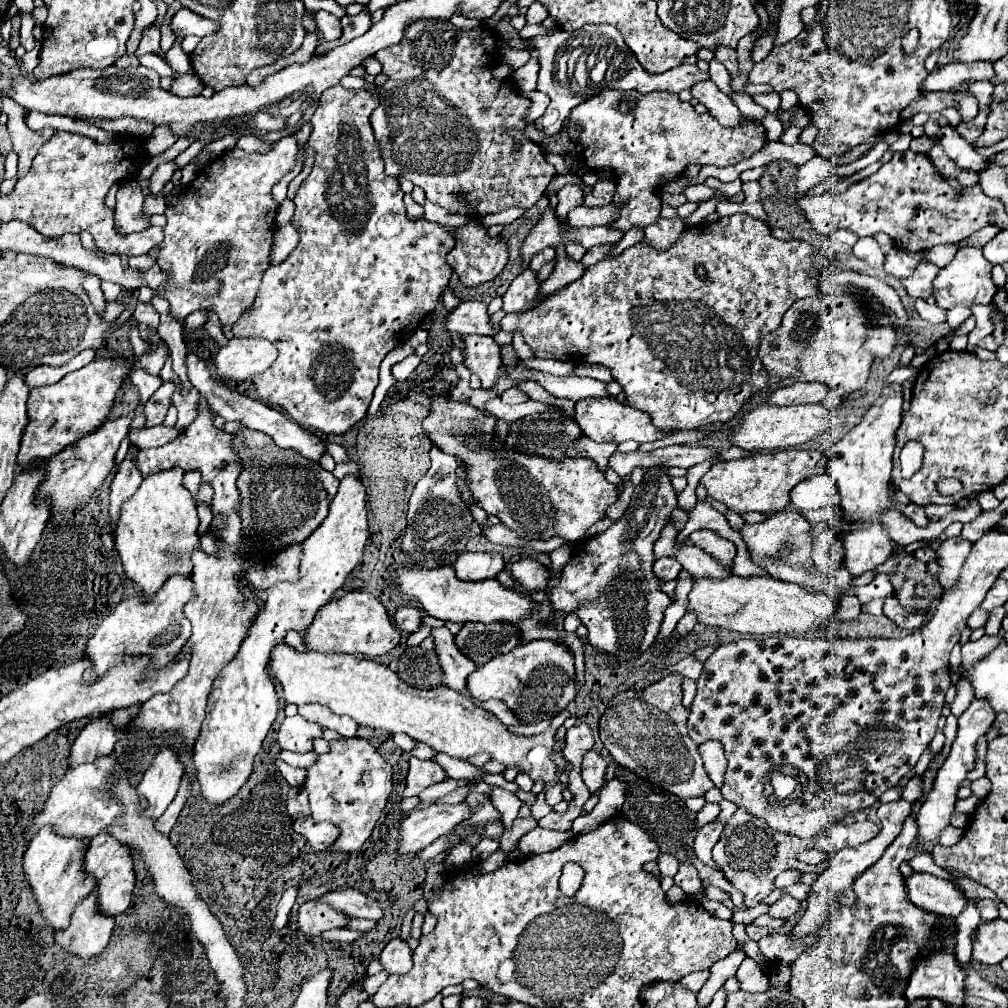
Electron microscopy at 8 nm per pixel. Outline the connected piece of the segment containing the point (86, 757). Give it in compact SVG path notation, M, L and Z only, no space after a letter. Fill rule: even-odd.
M97 718L93 722L89 722L79 732L79 736L75 738L75 742L71 746L67 768L75 768L83 762L97 760L97 756L109 756L111 752L115 752L117 736L115 736L113 728L115 726L107 718Z

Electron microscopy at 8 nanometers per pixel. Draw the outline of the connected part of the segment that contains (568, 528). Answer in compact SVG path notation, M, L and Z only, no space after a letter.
M445 396L431 404L431 414L423 422L431 442L467 464L467 482L475 502L487 514L497 516L509 530L517 532L519 538L549 540L561 536L569 542L577 540L617 502L617 486L605 480L593 460L569 458L555 462L505 450L503 444L491 446L493 428L495 418L491 414L469 404L449 402Z

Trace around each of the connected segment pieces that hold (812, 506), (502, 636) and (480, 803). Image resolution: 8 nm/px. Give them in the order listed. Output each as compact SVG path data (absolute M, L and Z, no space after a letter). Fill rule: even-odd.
M827 472L811 476L803 482L799 482L791 490L791 504L799 512L817 510L817 508L823 508L823 506L829 506L829 504L839 506L837 484L831 476L827 476Z
M467 622L455 636L455 644L463 656L475 660L475 664L485 664L499 654L519 644L519 632L509 624L475 624Z
M469 792L463 800L471 808L471 816L453 828L457 834L467 834L461 844L477 846L483 838L501 838L505 828L501 824L501 812L493 806L491 798L487 794Z

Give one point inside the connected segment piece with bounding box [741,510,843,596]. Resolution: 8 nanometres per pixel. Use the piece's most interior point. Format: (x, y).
(782, 544)

